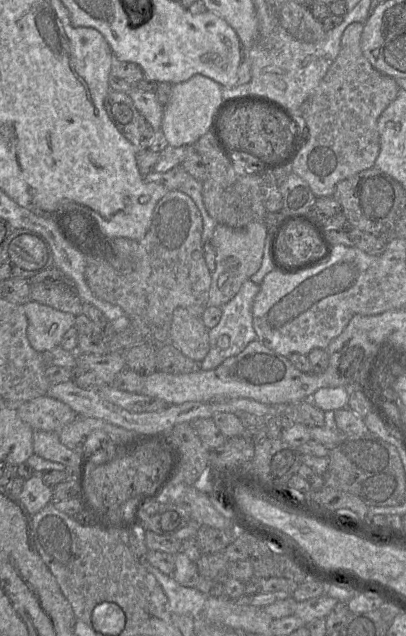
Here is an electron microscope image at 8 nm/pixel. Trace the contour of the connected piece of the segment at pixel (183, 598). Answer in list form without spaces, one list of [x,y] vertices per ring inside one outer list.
[[[147,556],[145,559],[147,571],[154,575],[167,596],[171,613],[198,618],[209,595],[201,593],[195,587],[180,585],[172,575],[166,575],[152,566],[148,562]]]

